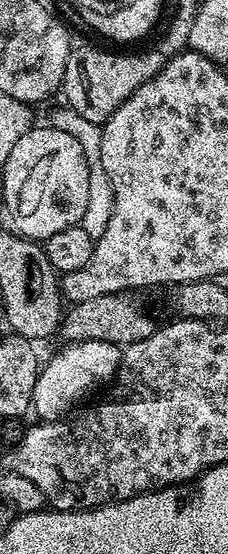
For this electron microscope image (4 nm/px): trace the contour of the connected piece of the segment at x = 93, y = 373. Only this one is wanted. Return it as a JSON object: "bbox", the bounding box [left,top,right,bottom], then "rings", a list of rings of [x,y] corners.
{"bbox":[32,341,122,421],"rings":[[[74,341],[64,347],[46,365],[44,362],[37,374],[32,412],[38,413],[41,421],[62,420],[72,410],[69,408],[79,404],[96,385],[112,382],[121,366],[122,350],[106,341]]]}

